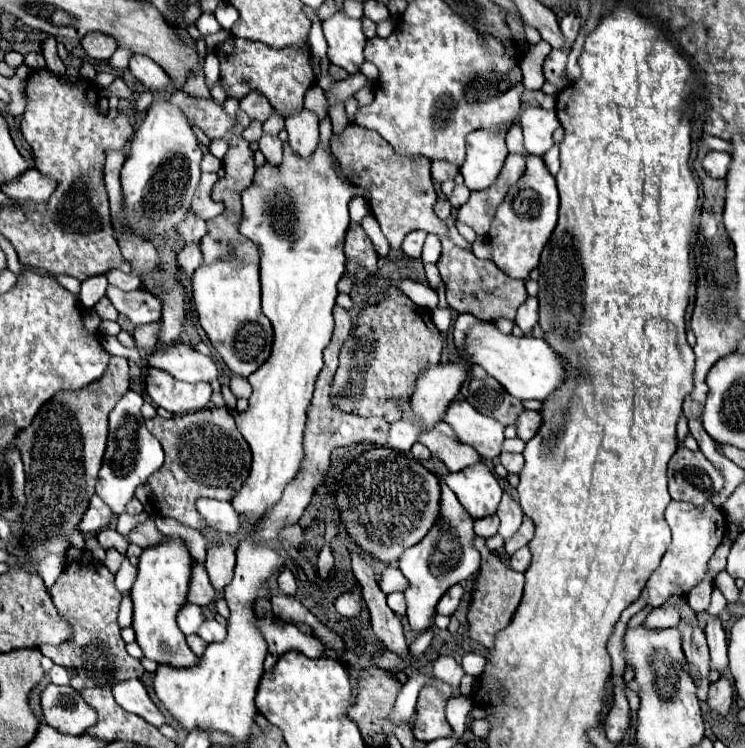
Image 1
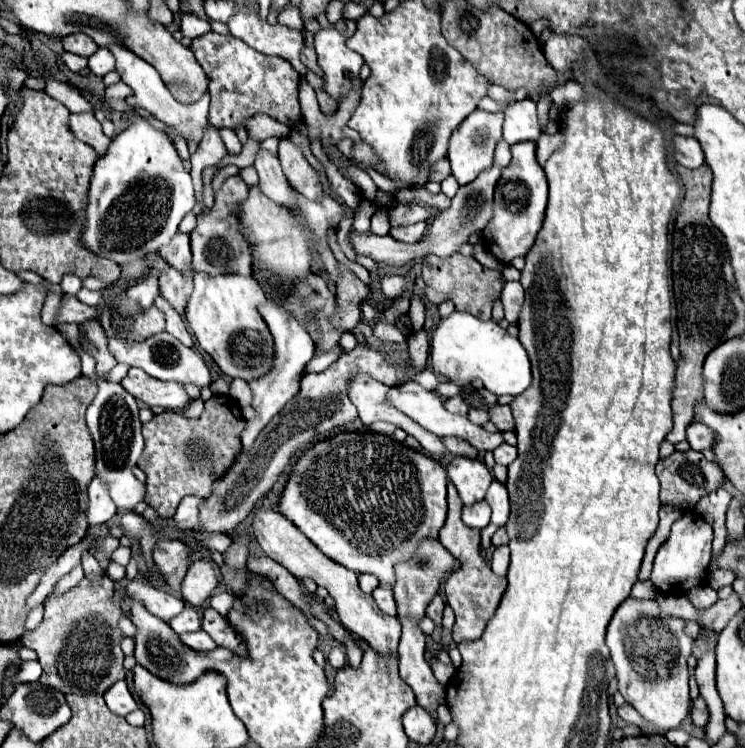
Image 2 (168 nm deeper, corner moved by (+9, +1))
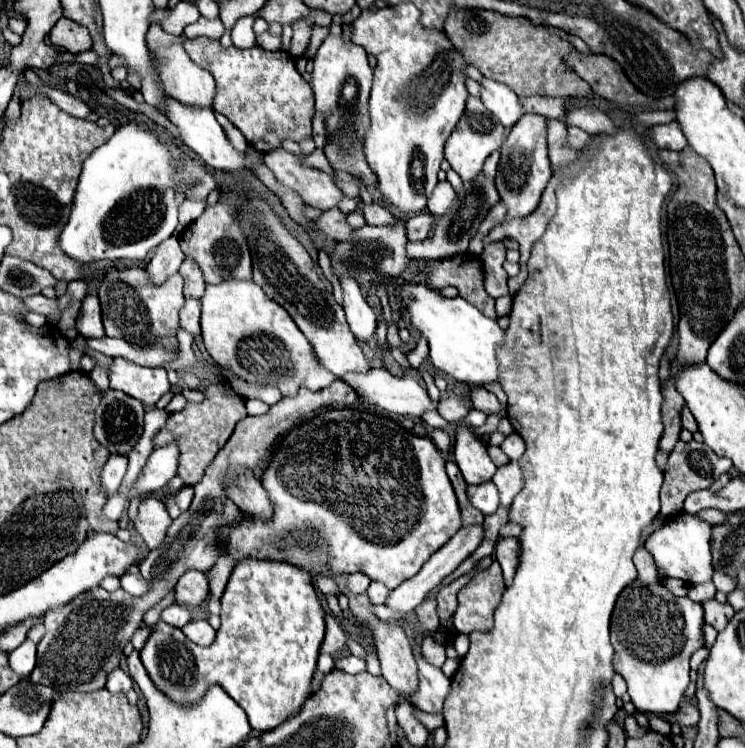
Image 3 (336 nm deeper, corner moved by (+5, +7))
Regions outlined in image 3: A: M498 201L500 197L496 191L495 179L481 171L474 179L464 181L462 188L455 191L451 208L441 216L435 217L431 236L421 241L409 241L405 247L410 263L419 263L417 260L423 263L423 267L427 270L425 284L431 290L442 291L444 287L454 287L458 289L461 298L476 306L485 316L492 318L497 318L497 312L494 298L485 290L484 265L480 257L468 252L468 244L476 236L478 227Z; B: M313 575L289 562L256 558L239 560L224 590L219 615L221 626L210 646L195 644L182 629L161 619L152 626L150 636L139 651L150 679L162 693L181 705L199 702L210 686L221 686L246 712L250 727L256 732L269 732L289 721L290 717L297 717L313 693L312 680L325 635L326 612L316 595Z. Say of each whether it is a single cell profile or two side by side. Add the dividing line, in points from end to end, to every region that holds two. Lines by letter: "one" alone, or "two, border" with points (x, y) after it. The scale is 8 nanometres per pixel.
A: two, border (467, 251), (442, 259), (429, 258), (423, 263)
B: one

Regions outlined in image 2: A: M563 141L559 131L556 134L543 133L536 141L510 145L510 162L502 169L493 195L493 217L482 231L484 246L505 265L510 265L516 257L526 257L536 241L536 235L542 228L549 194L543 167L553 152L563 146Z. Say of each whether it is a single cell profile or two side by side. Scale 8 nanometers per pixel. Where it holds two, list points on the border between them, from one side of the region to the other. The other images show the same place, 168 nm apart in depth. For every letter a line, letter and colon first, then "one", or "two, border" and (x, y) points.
A: two, border (535, 141), (535, 158), (542, 167)

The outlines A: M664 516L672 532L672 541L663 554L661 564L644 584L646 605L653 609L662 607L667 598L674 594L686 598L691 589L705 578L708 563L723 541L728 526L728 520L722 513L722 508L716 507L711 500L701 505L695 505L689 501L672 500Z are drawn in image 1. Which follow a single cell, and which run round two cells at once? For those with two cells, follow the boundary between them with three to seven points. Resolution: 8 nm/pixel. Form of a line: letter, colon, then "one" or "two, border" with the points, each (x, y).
A: one

